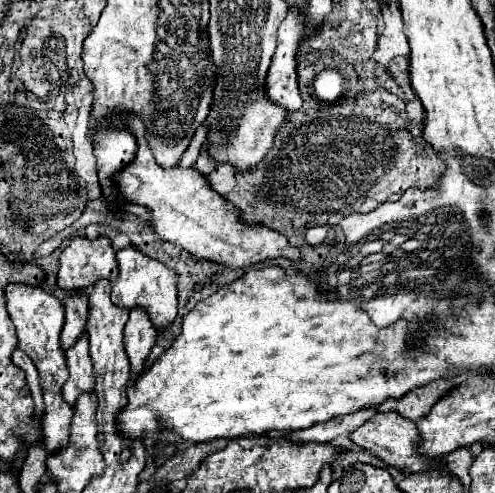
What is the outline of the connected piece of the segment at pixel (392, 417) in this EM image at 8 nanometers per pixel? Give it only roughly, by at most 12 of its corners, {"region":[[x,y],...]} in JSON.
{"region":[[397,412],[375,414],[349,438],[397,470],[425,472],[417,426]]}

